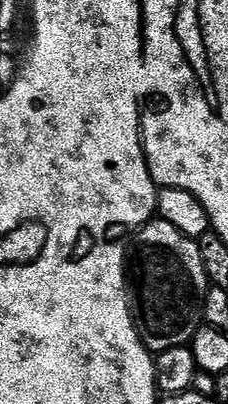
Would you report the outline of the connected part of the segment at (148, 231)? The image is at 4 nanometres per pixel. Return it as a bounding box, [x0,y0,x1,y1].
[128,217,210,354]

